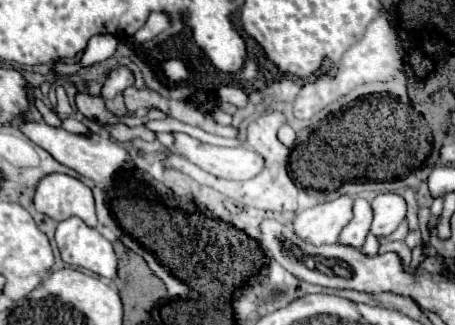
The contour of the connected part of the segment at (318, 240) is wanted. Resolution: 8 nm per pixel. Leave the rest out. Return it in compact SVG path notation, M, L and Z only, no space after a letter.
M342 196L338 200L318 202L302 210L292 224L296 236L314 246L322 246L334 244L350 218L352 218L352 198Z

